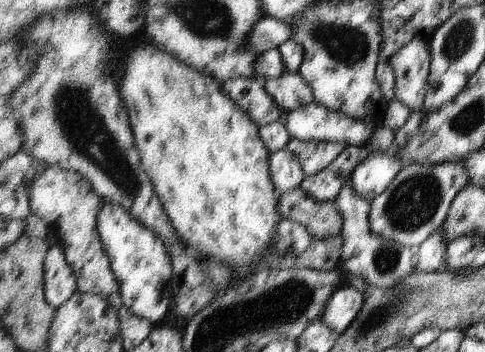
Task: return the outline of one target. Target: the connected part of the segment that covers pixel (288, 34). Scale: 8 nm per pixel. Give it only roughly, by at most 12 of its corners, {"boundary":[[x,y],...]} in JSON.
{"boundary":[[263,16],[247,38],[259,55],[292,38],[291,21]]}

